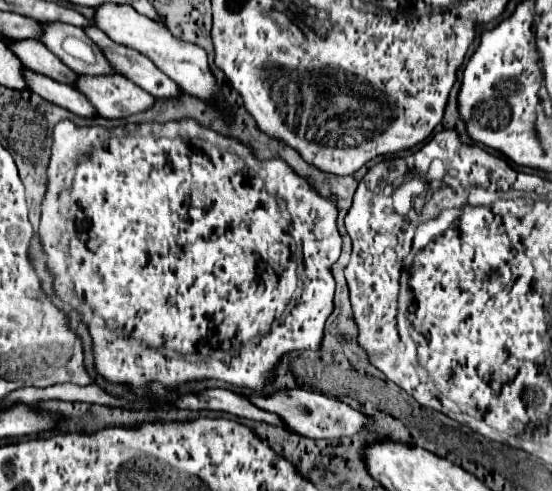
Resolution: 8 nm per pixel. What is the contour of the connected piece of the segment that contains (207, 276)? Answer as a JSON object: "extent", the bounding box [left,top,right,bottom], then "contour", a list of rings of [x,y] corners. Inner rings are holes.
{"extent":[39,119,341,397],"contour":[[[193,119],[189,121],[179,121],[179,123],[165,123],[165,125],[159,125],[159,123],[145,123],[145,125],[151,125],[151,127],[143,127],[143,125],[137,125],[137,129],[103,129],[103,127],[75,127],[71,121],[61,121],[57,127],[55,127],[55,133],[53,133],[53,155],[51,155],[51,163],[49,163],[49,189],[47,189],[47,195],[45,195],[45,201],[43,201],[43,215],[41,215],[41,227],[39,227],[39,237],[41,237],[41,243],[43,243],[43,249],[47,253],[47,263],[49,263],[49,269],[55,273],[55,289],[57,289],[57,295],[61,297],[61,301],[65,301],[67,305],[75,307],[81,315],[83,315],[83,321],[89,325],[89,333],[93,337],[93,349],[95,349],[95,367],[97,371],[111,383],[129,383],[133,393],[137,397],[145,397],[145,389],[143,385],[149,383],[149,381],[159,381],[167,387],[167,391],[175,393],[177,391],[177,385],[179,383],[185,383],[185,381],[195,381],[195,379],[219,379],[219,381],[225,381],[225,383],[231,383],[231,385],[237,385],[237,387],[249,387],[249,389],[255,389],[255,391],[261,391],[265,383],[271,381],[271,373],[273,373],[273,367],[275,363],[279,361],[279,357],[287,351],[297,351],[297,349],[319,349],[319,343],[321,343],[321,335],[323,335],[323,325],[333,309],[333,293],[335,293],[335,279],[331,275],[331,265],[339,259],[339,253],[341,253],[341,235],[337,231],[337,225],[335,225],[335,219],[337,219],[337,207],[335,207],[335,201],[327,201],[325,197],[319,197],[315,195],[313,191],[309,191],[307,183],[301,181],[297,175],[293,175],[293,171],[287,167],[285,161],[281,159],[271,159],[271,161],[265,161],[265,163],[259,163],[253,155],[251,155],[251,149],[249,147],[241,147],[243,143],[235,141],[235,139],[229,139],[229,137],[223,137],[211,129],[205,129],[205,127],[199,127]],[[279,201],[283,201],[286,205],[286,216],[279,213]],[[289,245],[297,246],[302,255],[302,265],[295,267],[289,257],[291,257],[291,251],[289,251]],[[297,270],[298,270],[298,287],[300,281],[303,282],[302,292],[300,296],[294,295],[295,307],[283,317],[283,309],[289,305],[291,301],[291,293],[295,291],[295,285],[297,285]]]}

